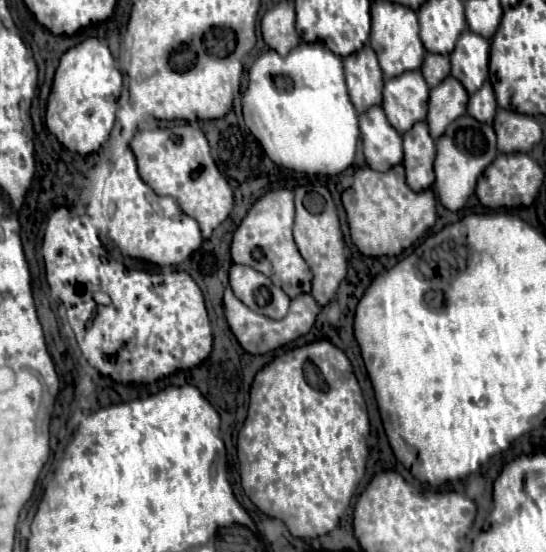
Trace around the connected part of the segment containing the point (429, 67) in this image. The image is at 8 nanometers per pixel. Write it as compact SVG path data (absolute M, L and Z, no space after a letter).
M427 53L425 61L423 61L423 67L421 67L421 73L423 73L423 77L425 77L425 81L427 81L429 87L439 85L451 73L449 57Z

